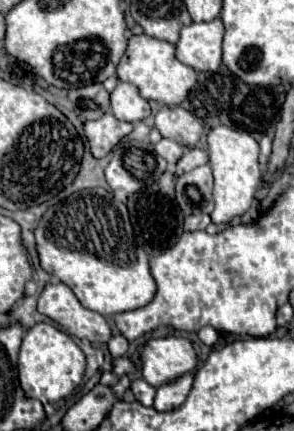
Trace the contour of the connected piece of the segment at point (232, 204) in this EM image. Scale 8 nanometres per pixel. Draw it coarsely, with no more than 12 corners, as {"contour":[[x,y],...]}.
{"contour":[[245,130],[207,136],[213,224],[243,216],[261,184]]}

